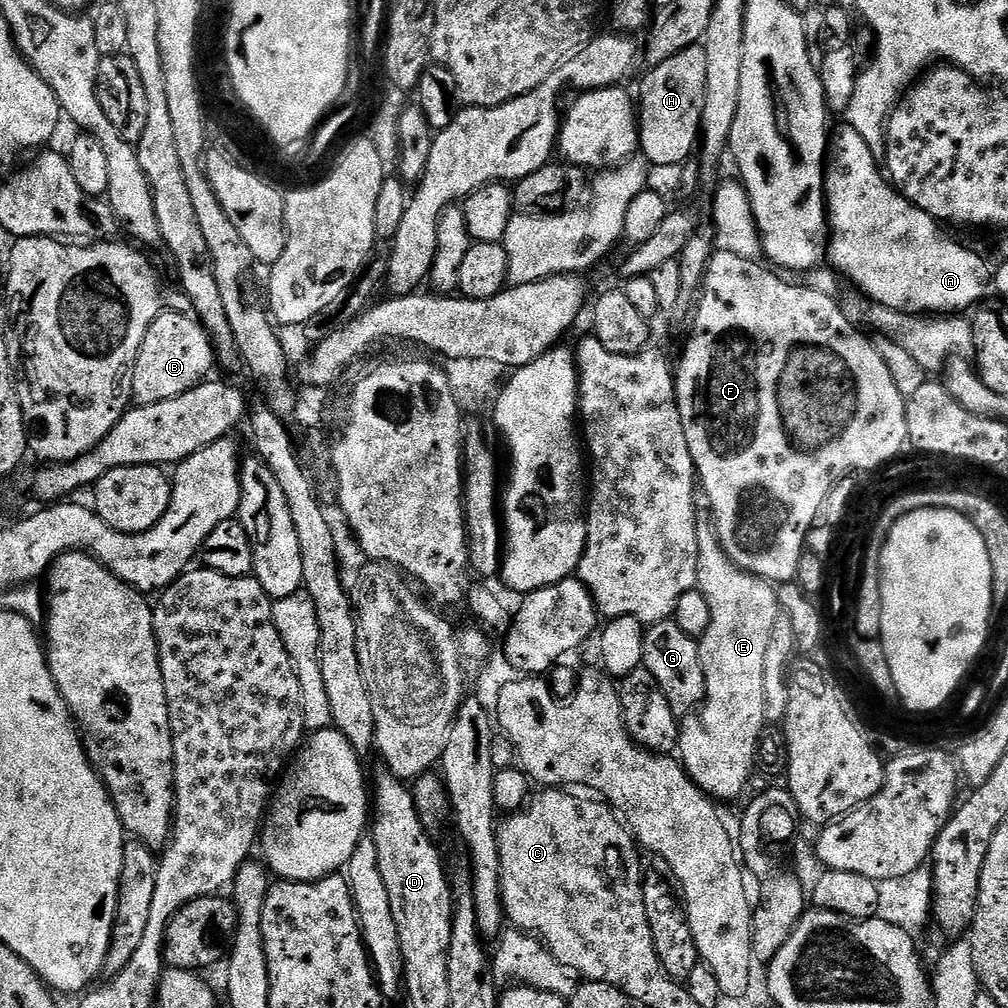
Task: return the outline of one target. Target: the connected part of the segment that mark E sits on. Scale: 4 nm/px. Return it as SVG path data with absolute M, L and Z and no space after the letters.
M701 535L696 583L706 602L710 602L710 626L699 641L706 690L704 703L683 721L678 759L689 778L713 801L736 800L747 790L748 783L752 780L752 771L756 772L758 768L757 752L760 736L766 727L764 715L768 712L768 688L764 685L764 675L768 672L768 647L772 644L776 619L782 616L782 609L777 589L769 581L740 567L724 551L715 535Z

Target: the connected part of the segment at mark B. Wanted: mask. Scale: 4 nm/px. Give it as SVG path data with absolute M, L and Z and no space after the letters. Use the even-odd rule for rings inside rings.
M165 310L154 318L150 330L146 330L132 375L132 399L137 405L166 402L166 398L186 394L214 366L212 337L195 315L187 314Z

